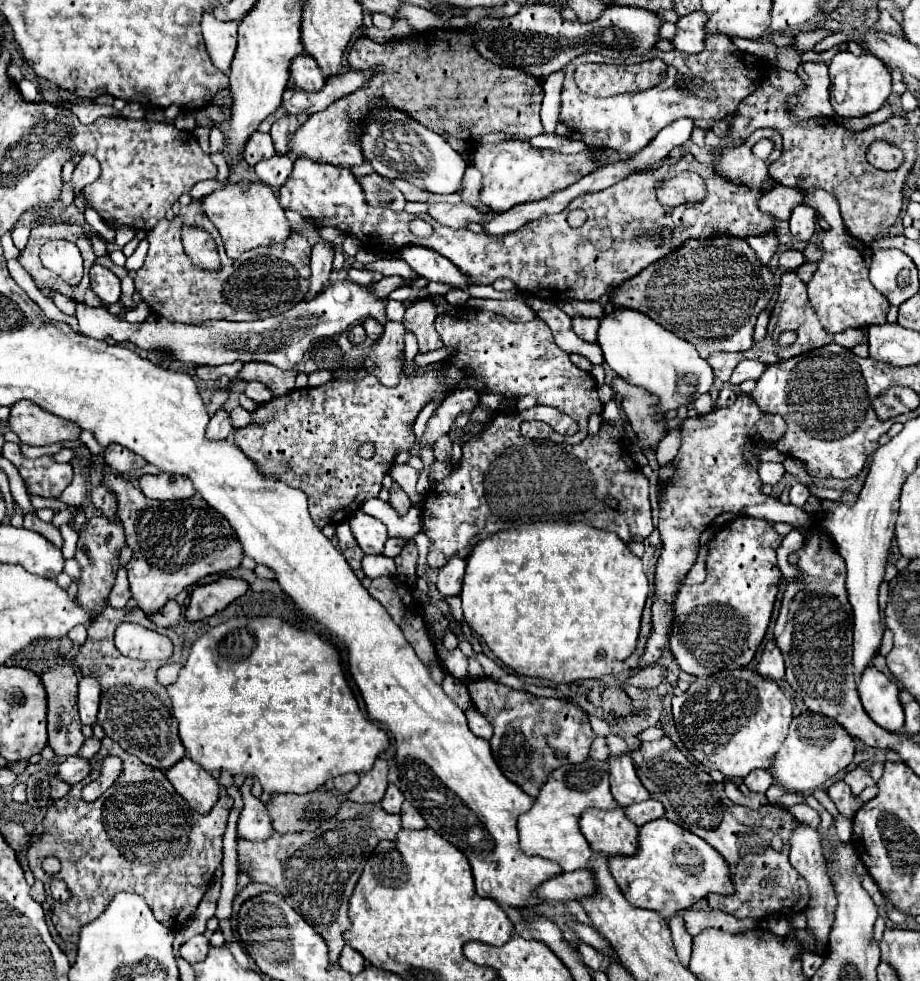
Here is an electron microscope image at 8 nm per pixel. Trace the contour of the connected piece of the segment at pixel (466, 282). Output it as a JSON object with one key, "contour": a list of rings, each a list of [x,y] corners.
{"contour":[[[407,246],[401,250],[401,258],[419,274],[431,282],[441,282],[459,290],[469,290],[471,280],[457,270],[445,256],[437,254],[435,250],[425,250],[419,246]]]}

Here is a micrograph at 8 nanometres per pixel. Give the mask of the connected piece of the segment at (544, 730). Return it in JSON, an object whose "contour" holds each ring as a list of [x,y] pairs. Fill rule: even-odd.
{"contour":[[[469,678],[465,684],[473,706],[493,726],[491,752],[495,762],[501,772],[531,798],[537,796],[537,790],[555,768],[565,762],[583,762],[587,758],[595,732],[589,726],[587,714],[569,700],[539,698],[529,692],[517,692],[491,678],[481,678],[477,682]],[[557,752],[563,752],[565,758],[557,758]]]}

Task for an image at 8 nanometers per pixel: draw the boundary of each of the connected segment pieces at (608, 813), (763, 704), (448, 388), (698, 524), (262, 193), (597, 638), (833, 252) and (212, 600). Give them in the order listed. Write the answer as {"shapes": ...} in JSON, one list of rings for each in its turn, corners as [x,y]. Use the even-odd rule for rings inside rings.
{"shapes":[[[[587,808],[579,818],[581,834],[593,850],[607,856],[635,854],[637,852],[637,826],[625,816],[625,808],[613,810]]],[[[745,668],[695,678],[685,692],[673,696],[673,718],[681,742],[695,756],[697,762],[701,762],[705,768],[715,768],[725,776],[739,778],[745,778],[745,774],[749,774],[755,768],[771,766],[771,758],[781,748],[781,742],[787,736],[789,722],[793,720],[791,702],[785,698],[779,684],[769,678],[761,678],[753,670]]],[[[457,306],[457,316],[453,316],[453,314],[439,314],[439,316],[437,316],[437,332],[439,332],[441,338],[443,338],[443,346],[445,346],[445,348],[453,348],[453,352],[443,360],[441,370],[431,370],[431,372],[425,374],[423,378],[407,376],[405,370],[403,370],[401,376],[399,376],[399,384],[397,384],[397,386],[385,386],[375,374],[363,370],[363,374],[359,374],[357,378],[333,378],[331,382],[327,382],[327,384],[323,384],[323,386],[319,386],[319,388],[291,390],[289,394],[285,394],[285,396],[281,396],[281,398],[273,398],[273,400],[267,402],[267,404],[259,404],[257,410],[253,412],[253,422],[251,422],[249,426],[237,430],[237,434],[235,434],[235,444],[237,444],[249,458],[253,458],[253,462],[257,462],[257,466],[261,466],[261,470],[265,470],[267,474],[273,474],[273,476],[285,480],[287,486],[293,486],[293,488],[303,490],[303,492],[307,494],[307,498],[309,498],[309,512],[311,512],[313,522],[315,522],[319,528],[323,528],[325,524],[339,524],[339,522],[349,520],[351,514],[355,514],[355,510],[359,510],[359,506],[363,504],[363,500],[375,498],[375,496],[379,494],[379,490],[381,490],[381,480],[383,480],[383,476],[389,472],[389,468],[391,468],[393,462],[395,462],[393,458],[395,458],[397,454],[401,454],[401,452],[411,452],[411,448],[413,448],[413,428],[411,428],[411,426],[413,426],[417,414],[419,414],[429,402],[439,400],[441,394],[447,396],[447,394],[455,392],[457,388],[473,388],[473,390],[479,392],[479,394],[491,394],[491,392],[493,392],[493,394],[499,394],[499,396],[503,396],[503,398],[513,398],[513,400],[517,400],[517,398],[521,398],[521,396],[533,396],[533,398],[537,400],[537,404],[557,408],[559,412],[571,416],[571,418],[579,424],[579,432],[585,432],[585,434],[587,434],[587,420],[589,420],[589,416],[593,416],[593,414],[603,414],[603,404],[601,404],[601,400],[597,398],[597,384],[595,384],[593,376],[591,376],[589,372],[585,372],[585,370],[579,370],[579,368],[569,360],[569,354],[565,354],[565,352],[553,342],[553,334],[551,334],[549,326],[547,326],[541,318],[535,318],[535,320],[523,324],[523,322],[511,322],[511,320],[507,320],[505,316],[495,314],[495,312],[483,312],[483,310],[475,310],[475,308],[469,308],[469,306]],[[365,442],[371,442],[371,444],[375,446],[375,454],[373,454],[373,458],[369,458],[369,460],[361,458],[359,452],[357,452]]],[[[737,396],[735,404],[729,408],[715,408],[709,414],[699,414],[697,418],[687,418],[683,420],[681,428],[681,446],[679,446],[679,454],[671,460],[671,464],[675,464],[675,474],[673,478],[669,478],[667,486],[663,488],[665,492],[661,494],[659,500],[659,532],[661,532],[661,540],[663,540],[663,552],[659,556],[657,568],[655,568],[655,604],[653,604],[653,632],[651,638],[647,642],[645,654],[641,658],[641,666],[647,666],[655,660],[659,660],[661,650],[667,646],[667,632],[671,626],[671,618],[673,618],[673,610],[671,610],[671,602],[681,586],[683,576],[689,572],[689,568],[695,564],[697,560],[697,546],[699,546],[699,536],[701,532],[711,524],[711,520],[723,512],[731,512],[731,514],[745,514],[745,516],[753,516],[753,518],[765,518],[771,522],[787,522],[793,528],[809,528],[813,524],[811,514],[807,514],[805,510],[795,506],[795,512],[787,512],[787,506],[781,504],[779,500],[765,496],[761,492],[761,480],[757,474],[759,468],[759,450],[763,446],[769,446],[769,442],[773,442],[773,438],[781,438],[781,432],[785,432],[785,422],[781,422],[781,418],[773,418],[769,414],[761,414],[761,410],[757,410],[757,404],[749,398],[749,396]],[[753,430],[757,430],[761,434],[761,442],[755,442],[751,438]]],[[[253,182],[247,188],[227,184],[209,196],[203,196],[203,208],[209,220],[217,226],[229,258],[239,258],[243,252],[257,246],[273,246],[285,242],[293,232],[289,220],[285,218],[285,210],[279,204],[279,198],[269,186],[261,182]]],[[[533,522],[523,524],[513,530],[503,530],[497,532],[481,542],[471,550],[471,556],[467,558],[467,568],[465,568],[465,578],[463,578],[463,590],[461,590],[461,602],[463,602],[463,620],[471,626],[475,634],[479,634],[489,650],[509,668],[513,668],[521,676],[531,676],[531,678],[545,678],[553,682],[575,682],[581,678],[599,678],[607,676],[613,672],[613,664],[629,658],[633,650],[637,648],[639,640],[639,622],[641,622],[641,612],[645,606],[649,594],[649,578],[643,572],[643,562],[639,556],[635,556],[621,538],[613,532],[603,532],[599,528],[593,528],[589,524],[573,522]]],[[[813,186],[805,190],[805,202],[809,202],[821,216],[827,220],[831,226],[829,232],[825,232],[821,250],[823,258],[817,262],[817,270],[807,284],[809,288],[809,304],[815,310],[819,322],[829,334],[843,332],[847,328],[867,328],[871,324],[883,324],[887,322],[887,310],[889,302],[885,302],[885,296],[877,290],[873,290],[873,284],[867,278],[869,272],[869,258],[871,258],[871,248],[865,246],[863,242],[857,242],[851,234],[847,234],[841,212],[839,212],[839,202],[837,198],[823,190],[821,186]]],[[[219,578],[211,584],[197,586],[191,592],[191,604],[187,606],[187,620],[201,620],[223,610],[235,598],[247,592],[249,584],[243,578]]]]}

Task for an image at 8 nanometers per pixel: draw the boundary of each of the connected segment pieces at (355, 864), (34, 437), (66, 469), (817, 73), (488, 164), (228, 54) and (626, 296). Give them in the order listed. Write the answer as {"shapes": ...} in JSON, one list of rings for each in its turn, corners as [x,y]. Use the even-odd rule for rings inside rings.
{"shapes":[[[[345,800],[339,804],[337,814],[319,824],[313,832],[273,834],[263,842],[239,838],[239,872],[251,882],[273,886],[285,902],[299,912],[309,926],[313,926],[329,948],[329,962],[339,962],[343,948],[341,934],[349,928],[347,900],[361,876],[363,864],[381,840],[393,840],[401,830],[399,814],[381,810],[379,804],[357,804]]],[[[17,402],[11,408],[9,428],[29,446],[49,446],[55,442],[77,442],[81,428],[65,418],[57,418],[31,402]]],[[[5,442],[1,448],[1,456],[5,456],[21,474],[27,492],[43,498],[59,498],[61,492],[69,486],[73,478],[71,464],[59,464],[53,456],[41,456],[35,460],[27,460],[17,444]]],[[[805,62],[797,68],[797,74],[805,82],[805,90],[797,96],[795,118],[815,118],[815,116],[835,116],[829,104],[829,74],[827,64]]],[[[505,140],[497,144],[479,144],[469,152],[471,164],[483,174],[479,200],[493,212],[507,212],[517,204],[541,200],[555,190],[563,190],[599,168],[593,156],[561,154],[553,150],[537,150],[523,140]]],[[[205,12],[201,20],[201,30],[213,64],[227,74],[237,46],[237,22],[221,22],[213,14]]],[[[717,238],[717,242],[689,242],[685,246],[681,246],[681,250],[677,250],[677,254],[669,254],[669,258],[663,258],[661,262],[655,262],[653,266],[649,266],[647,270],[643,270],[641,274],[637,274],[635,278],[631,278],[629,282],[623,282],[621,286],[617,286],[613,292],[611,292],[611,304],[613,308],[631,308],[631,310],[637,310],[649,318],[653,318],[657,324],[661,324],[665,330],[677,334],[679,338],[691,342],[697,352],[707,358],[711,352],[717,352],[717,350],[729,350],[729,352],[745,352],[749,350],[749,346],[753,344],[753,330],[755,330],[755,320],[759,316],[759,312],[769,304],[771,300],[771,294],[775,290],[775,282],[773,282],[773,274],[767,266],[763,266],[761,262],[757,262],[757,256],[753,254],[753,250],[749,248],[747,242],[737,242],[737,238]]]]}

